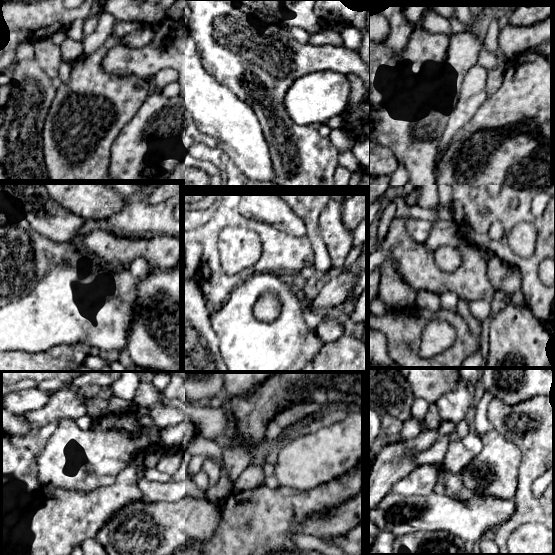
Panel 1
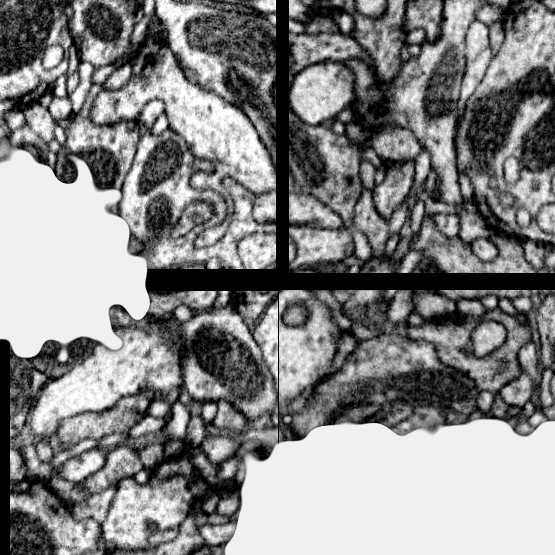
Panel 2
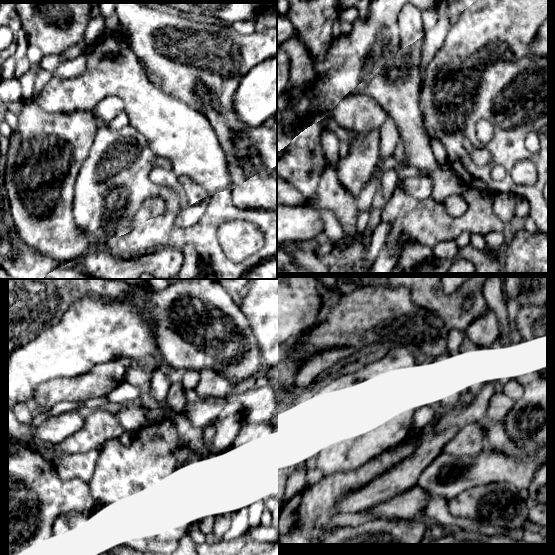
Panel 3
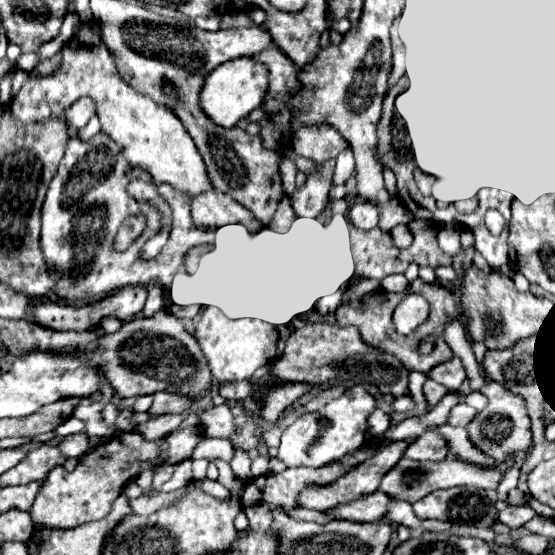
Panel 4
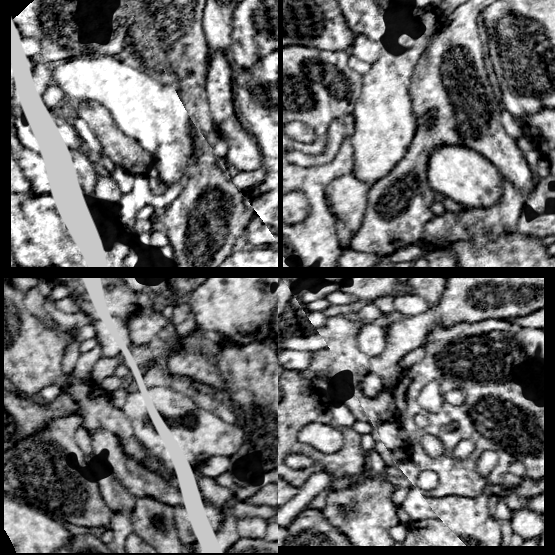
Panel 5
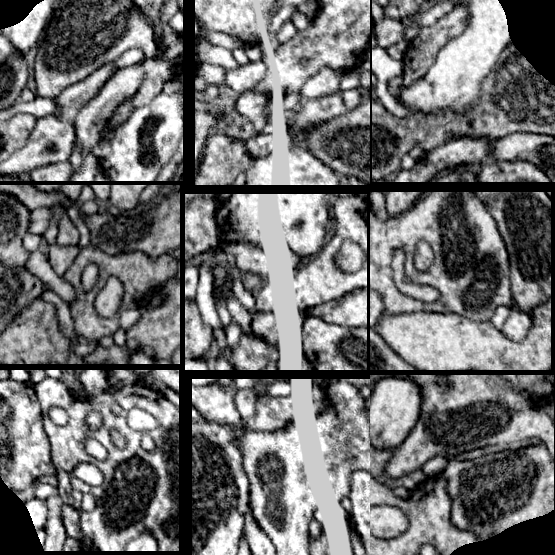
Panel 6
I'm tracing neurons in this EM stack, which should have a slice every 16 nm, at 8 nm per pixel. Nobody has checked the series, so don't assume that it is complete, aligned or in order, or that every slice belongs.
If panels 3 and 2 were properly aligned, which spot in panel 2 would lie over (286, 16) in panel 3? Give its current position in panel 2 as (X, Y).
(350, 34)

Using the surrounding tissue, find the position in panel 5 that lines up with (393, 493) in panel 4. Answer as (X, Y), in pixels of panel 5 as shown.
(138, 513)

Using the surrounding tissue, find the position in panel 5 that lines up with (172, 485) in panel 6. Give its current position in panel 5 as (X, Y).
(500, 382)

